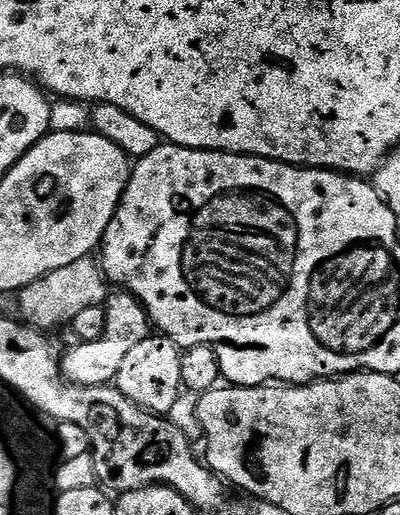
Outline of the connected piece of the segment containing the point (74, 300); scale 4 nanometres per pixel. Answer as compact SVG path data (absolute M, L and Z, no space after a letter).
M92 257L77 259L69 266L55 270L20 289L19 306L24 315L21 316L30 325L48 330L47 328L55 328L65 323L68 325L82 310L102 305L108 299L109 286L100 265L93 261Z

